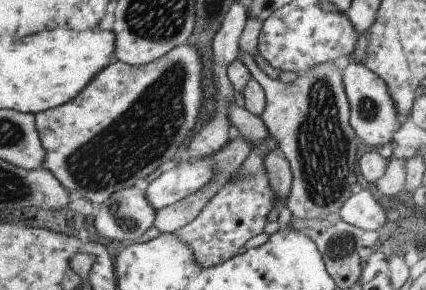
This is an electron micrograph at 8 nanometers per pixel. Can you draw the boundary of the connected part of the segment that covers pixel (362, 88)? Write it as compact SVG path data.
M353 57L347 59L347 65L340 74L348 103L348 122L356 138L361 139L363 144L375 148L391 141L391 135L401 124L383 80L364 65L355 63Z

